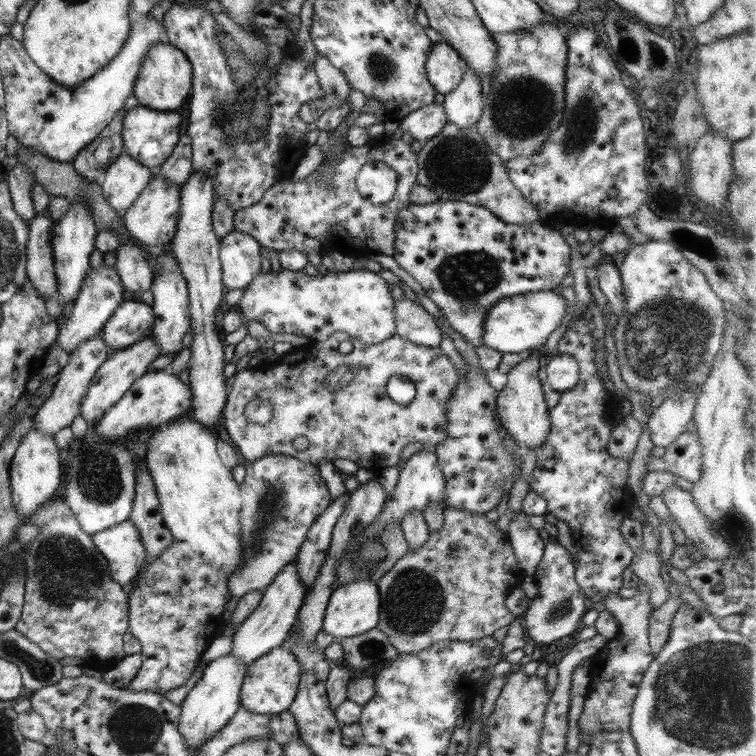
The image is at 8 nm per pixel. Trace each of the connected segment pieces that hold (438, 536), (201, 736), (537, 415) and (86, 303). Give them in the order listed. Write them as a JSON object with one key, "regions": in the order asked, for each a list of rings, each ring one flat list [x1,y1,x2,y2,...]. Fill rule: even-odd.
{"regions":[[[444,507,443,526,441,530,429,531,427,540,421,548,406,552,386,571,379,580,375,581,379,593,379,612,378,621,375,629,382,633,389,641,389,644,395,648,398,654,417,654,424,648,429,648,432,644,441,641,479,641,487,636,491,637,497,628,503,628,505,625,513,623,516,618,507,610,507,596,514,588,519,587,520,579,523,576,519,568,515,555,513,554,510,542,506,532,500,531,495,525,495,521,489,522,484,514,473,514,466,510,456,509,455,507]],[[233,654,223,655,203,667,201,676,178,705,181,715,179,715,176,726,189,751,196,750,206,738,223,728,240,707,240,684,245,673,246,665,242,664]],[[534,353,525,355,523,361,507,373,506,384,496,396,495,409,501,428,513,438,517,446,523,448,541,447,549,436,549,409,545,405,543,390,537,377,538,369,538,357]],[[103,263,96,268,88,270,87,276,83,279,79,294,72,304,69,318,58,325,58,333,54,342,61,347,67,355,71,355,78,344,89,340,92,336,100,334,100,330,107,322,107,319,114,313,115,307,123,301,123,287,116,271,111,266]]]}

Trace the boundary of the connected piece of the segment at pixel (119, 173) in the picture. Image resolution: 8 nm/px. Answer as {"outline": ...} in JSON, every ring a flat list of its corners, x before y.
{"outline":[[127,154,110,161,107,168,99,182,103,198,112,209,123,213,147,186,151,171]]}

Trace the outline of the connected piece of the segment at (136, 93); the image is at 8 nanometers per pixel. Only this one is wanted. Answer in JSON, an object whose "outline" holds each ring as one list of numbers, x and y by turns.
{"outline":[[167,42,153,43,143,55,134,78,133,96,138,104,151,110,175,111,190,95,191,67,183,52]]}

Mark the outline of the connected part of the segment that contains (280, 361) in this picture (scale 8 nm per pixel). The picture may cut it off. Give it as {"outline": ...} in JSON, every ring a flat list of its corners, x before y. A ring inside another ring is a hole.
{"outline":[[335,332,323,342,309,341,302,347,292,347,288,353,277,359,266,358,255,368,237,371,229,384,231,389,222,408,223,424,242,461,254,461,271,455,289,455,305,464,317,467,322,460,334,461,336,458,345,458,354,462,357,468,365,468,365,470,377,473,387,466,395,467,400,461,401,448,411,442,420,442,423,447,431,448,445,440,447,421,443,416,443,410,457,385,457,371,438,346,419,346,403,340,396,334,379,344,367,345,358,338,349,337,344,332],[342,340,351,342,353,350,349,354,338,352,337,346],[337,366,353,368,355,377,351,379,347,387,331,393,325,387,325,378,327,378,327,373],[394,374,400,374,409,379,415,386,415,396,407,406,395,404,387,397,385,387],[251,400,271,402,273,410,271,410,269,423,257,425,243,417,243,409],[299,436,308,440,308,447,303,451,296,451,291,447,291,440]]}

